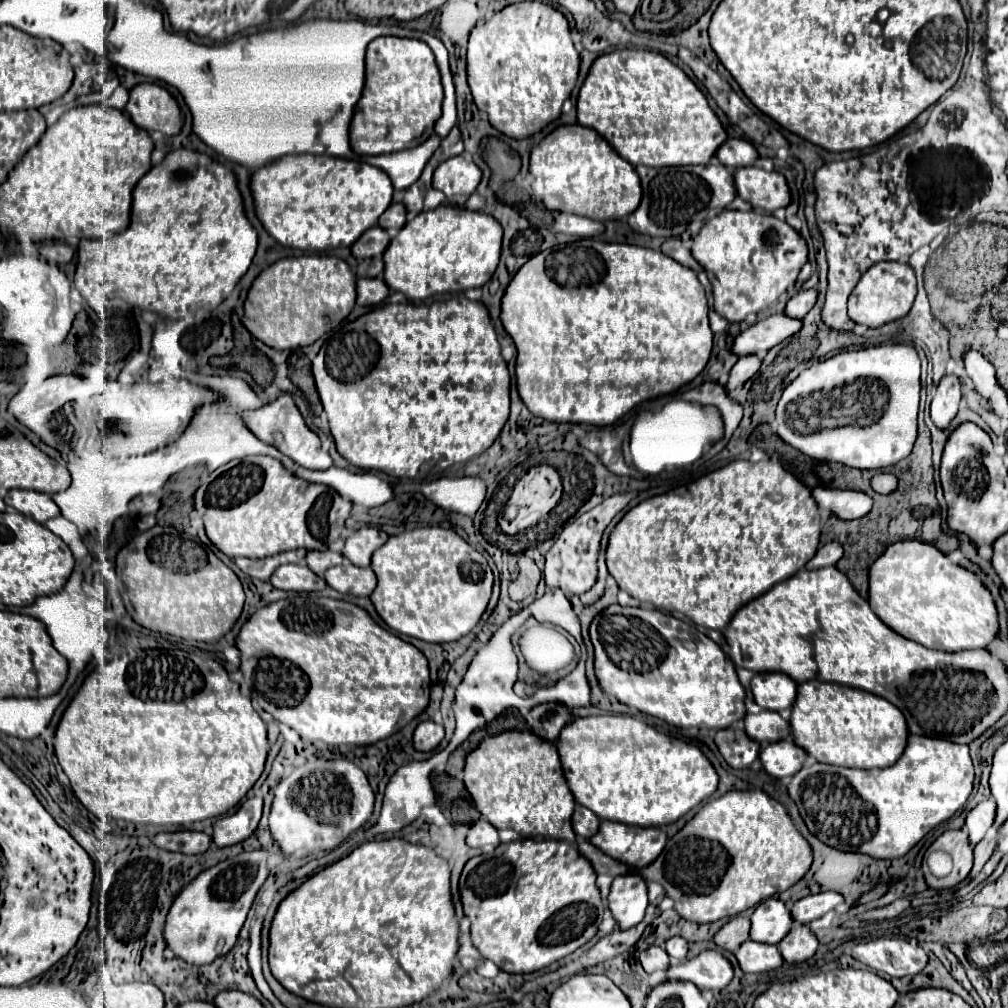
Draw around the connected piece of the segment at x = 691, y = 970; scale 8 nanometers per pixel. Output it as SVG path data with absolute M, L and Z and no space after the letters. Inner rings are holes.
M705 950L697 958L667 970L667 980L691 980L699 990L723 990L733 978L733 964L719 950Z

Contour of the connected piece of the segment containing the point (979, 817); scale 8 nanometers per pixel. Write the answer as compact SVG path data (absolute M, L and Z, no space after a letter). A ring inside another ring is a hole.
M985 800L981 804L977 804L969 814L967 814L967 830L969 830L969 840L971 846L975 846L985 834L987 830L993 826L995 822L995 802L993 800Z

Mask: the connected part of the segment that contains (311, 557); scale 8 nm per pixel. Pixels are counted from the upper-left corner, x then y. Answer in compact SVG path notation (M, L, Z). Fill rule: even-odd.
M311 550L311 552L307 552L305 560L307 560L307 566L309 566L309 568L311 568L315 574L323 576L327 568L331 568L331 566L337 566L337 564L341 564L341 562L343 562L343 554L329 552L329 550L325 550L325 552Z

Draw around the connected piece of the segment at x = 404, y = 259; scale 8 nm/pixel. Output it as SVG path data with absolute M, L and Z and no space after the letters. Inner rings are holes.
M441 204L433 210L423 210L411 222L407 222L403 230L399 230L399 234L389 242L383 254L383 280L389 288L405 294L409 300L423 300L439 292L463 292L469 288L479 288L493 276L499 264L501 238L501 224L489 214L473 212L451 204Z

